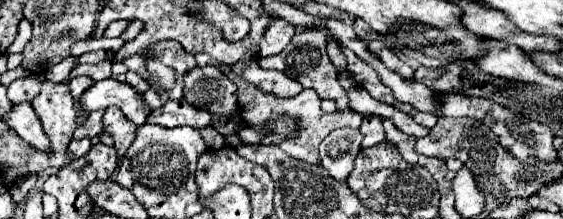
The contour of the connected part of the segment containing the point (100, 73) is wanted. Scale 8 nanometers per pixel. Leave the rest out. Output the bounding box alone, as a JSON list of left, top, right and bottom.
[64,56,112,84]

